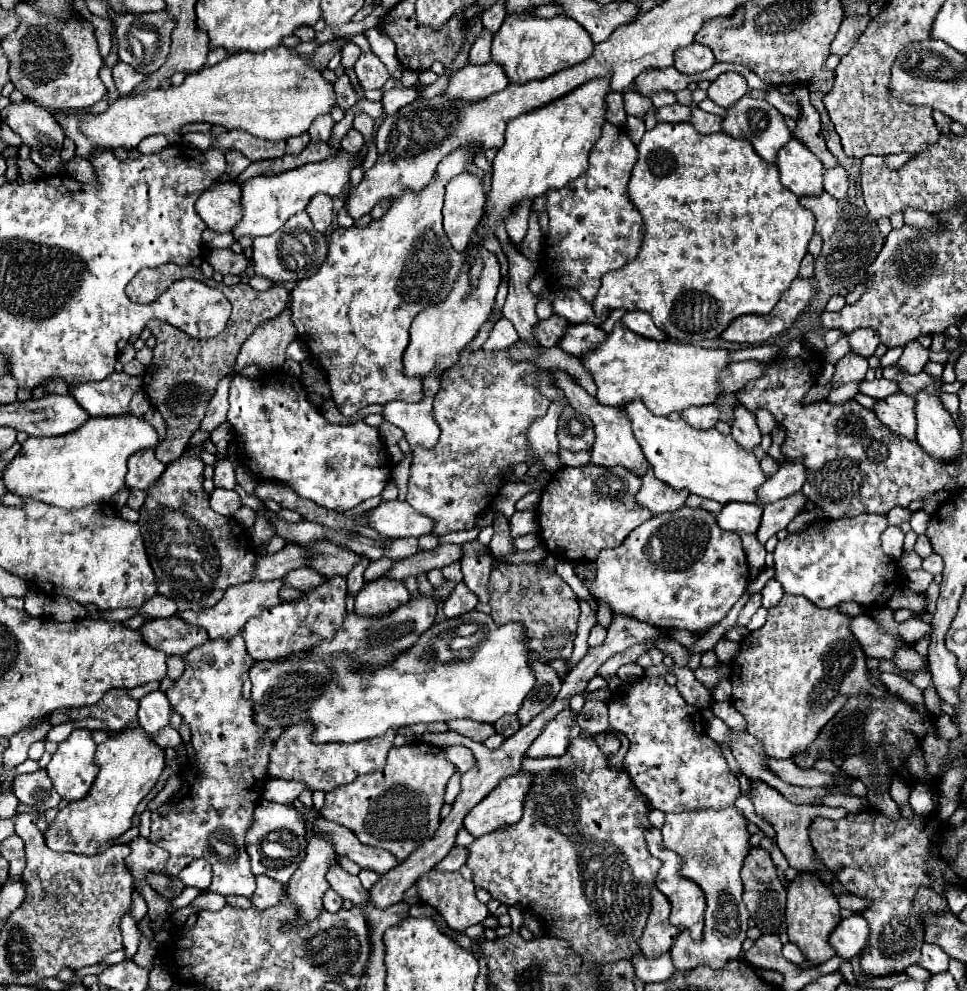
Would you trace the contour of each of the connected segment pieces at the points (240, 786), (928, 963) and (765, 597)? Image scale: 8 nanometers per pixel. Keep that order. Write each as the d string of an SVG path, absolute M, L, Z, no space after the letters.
M232 637L230 641L210 641L206 645L194 647L186 653L184 673L174 681L174 687L166 691L166 697L176 711L190 727L192 747L196 751L196 763L190 763L186 771L181 773L181 786L165 803L152 812L152 833L150 841L160 845L170 853L166 863L166 873L178 875L192 859L204 857L214 871L214 885L210 887L220 895L242 895L252 897L256 889L256 877L250 871L250 857L244 849L244 833L254 821L254 807L262 797L264 783L268 781L268 751L272 749L272 741L260 745L266 729L254 723L252 701L242 699L242 683L248 679L248 671L254 665L254 659L246 653L244 639Z
M930 943L922 945L920 965L924 969L928 969L932 975L946 971L948 969L948 961L950 961L950 957L946 953L942 953L942 949L938 949L938 945L930 945Z
M770 579L766 583L766 587L762 589L762 607L766 607L766 609L774 607L782 599L782 595L784 595L782 585L776 579Z

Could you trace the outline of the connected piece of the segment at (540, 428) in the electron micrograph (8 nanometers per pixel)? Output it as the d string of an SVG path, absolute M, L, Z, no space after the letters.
M566 399L550 403L548 413L532 423L532 427L528 431L528 443L530 443L530 449L532 449L534 457L540 457L548 451L552 451L552 453L558 451L558 439L556 439L558 417L560 417L560 413L566 405L568 405Z

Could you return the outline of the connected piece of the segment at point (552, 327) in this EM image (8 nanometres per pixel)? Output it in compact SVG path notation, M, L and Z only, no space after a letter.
M552 315L546 321L538 321L538 325L534 327L534 333L542 347L554 347L558 345L558 337L562 337L562 329L566 329L566 325L570 325L566 319Z

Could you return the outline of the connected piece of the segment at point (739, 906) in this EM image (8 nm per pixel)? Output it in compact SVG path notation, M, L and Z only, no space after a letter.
M726 807L720 811L704 809L666 815L666 823L662 827L664 847L686 859L682 875L702 887L708 903L704 915L702 941L694 941L687 930L687 935L680 935L670 951L676 971L690 971L698 965L722 969L730 959L740 959L744 955L742 943L746 939L750 919L748 909L742 901L744 885L740 879L740 869L748 853L750 837L746 831L746 823L748 821L738 813L736 807Z

